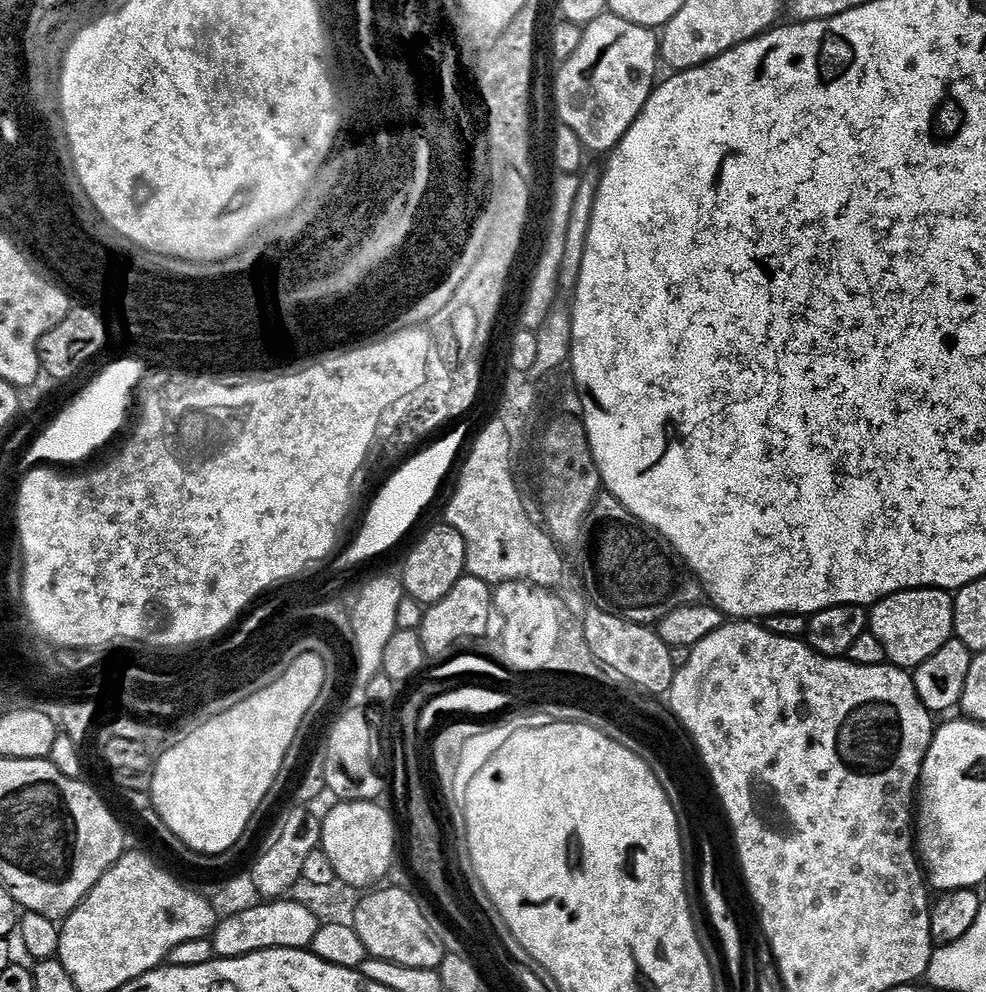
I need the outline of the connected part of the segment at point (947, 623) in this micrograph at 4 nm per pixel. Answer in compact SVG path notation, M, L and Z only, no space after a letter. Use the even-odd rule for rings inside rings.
M911 588L905 592L896 592L871 605L868 627L874 638L882 642L891 663L898 668L914 670L926 662L926 658L938 654L938 650L942 650L942 646L953 639L953 603L953 593L942 588Z

